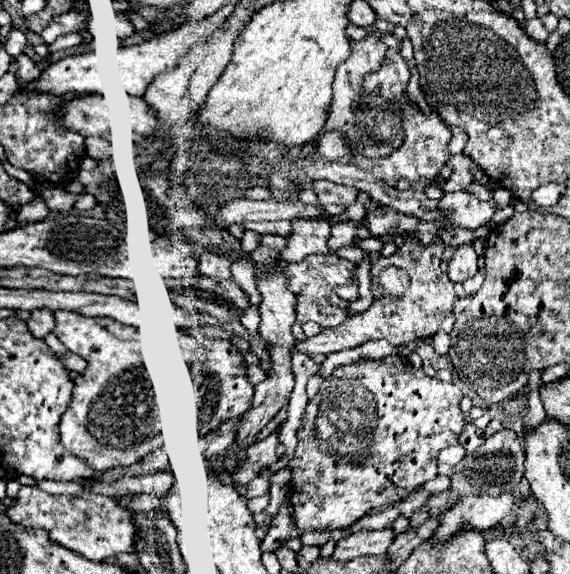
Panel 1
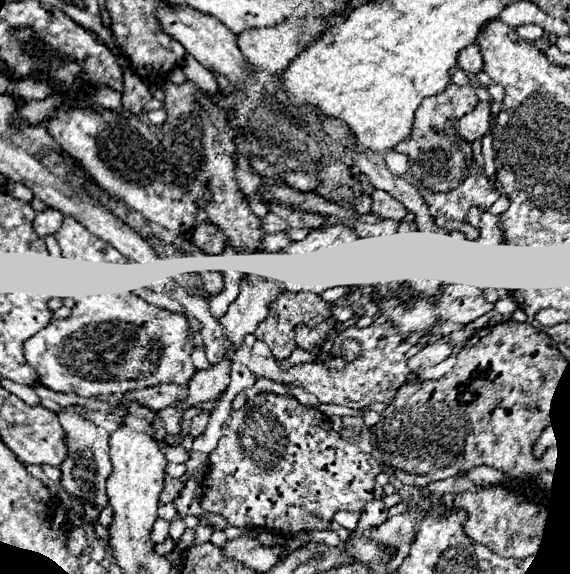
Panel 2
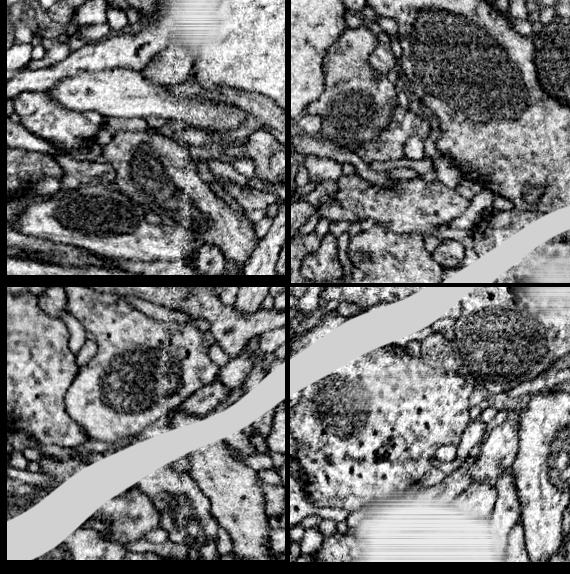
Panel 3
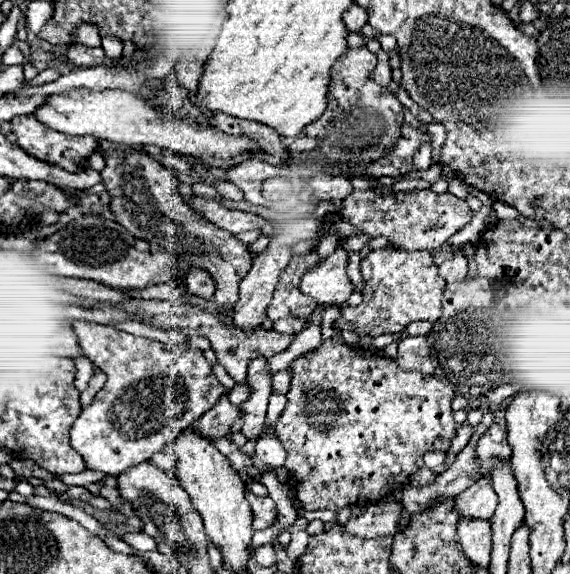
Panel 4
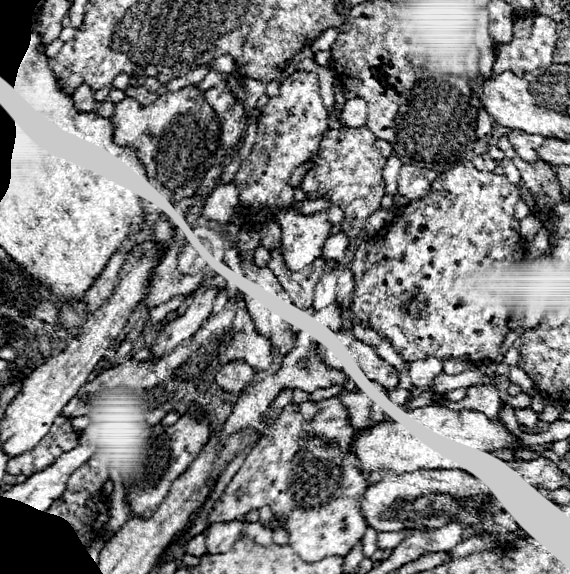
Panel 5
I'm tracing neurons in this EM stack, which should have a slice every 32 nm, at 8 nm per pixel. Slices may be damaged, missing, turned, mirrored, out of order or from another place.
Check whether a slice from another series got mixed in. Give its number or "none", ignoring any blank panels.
none

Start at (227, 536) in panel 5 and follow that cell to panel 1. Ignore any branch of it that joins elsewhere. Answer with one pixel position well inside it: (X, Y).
(42, 321)

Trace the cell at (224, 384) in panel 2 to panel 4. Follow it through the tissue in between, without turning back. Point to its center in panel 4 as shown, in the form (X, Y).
(241, 393)

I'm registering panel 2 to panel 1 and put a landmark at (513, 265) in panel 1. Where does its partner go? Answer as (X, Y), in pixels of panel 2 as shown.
(487, 362)

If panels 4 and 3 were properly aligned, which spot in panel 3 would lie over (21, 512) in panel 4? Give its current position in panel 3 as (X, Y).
(17, 488)

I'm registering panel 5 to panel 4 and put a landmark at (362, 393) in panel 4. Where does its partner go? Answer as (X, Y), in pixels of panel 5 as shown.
(423, 250)

